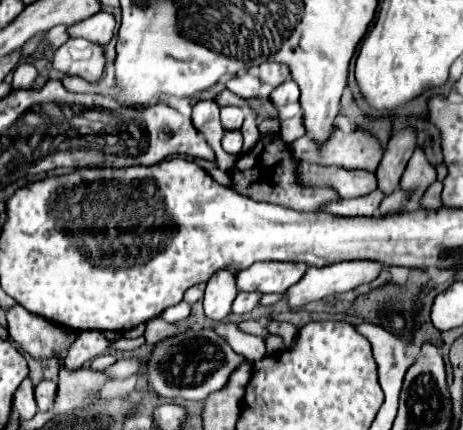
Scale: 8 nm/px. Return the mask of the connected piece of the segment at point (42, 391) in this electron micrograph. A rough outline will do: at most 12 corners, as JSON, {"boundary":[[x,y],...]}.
{"boundary":[[43,380],[35,386],[35,402],[41,412],[53,406],[57,384]]}

